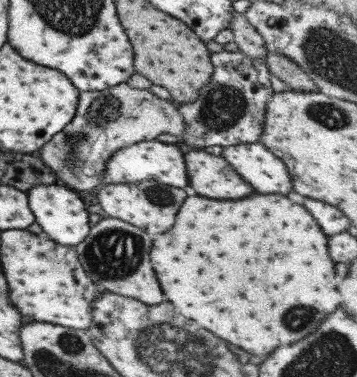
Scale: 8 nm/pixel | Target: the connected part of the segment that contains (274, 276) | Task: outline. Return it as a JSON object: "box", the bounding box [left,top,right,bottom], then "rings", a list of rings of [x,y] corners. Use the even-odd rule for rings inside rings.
{"box":[151,195,341,357],"rings":[[[199,195],[187,197],[185,203],[181,205],[179,213],[177,213],[173,229],[157,235],[157,239],[153,241],[151,265],[159,277],[163,293],[169,297],[167,301],[171,301],[181,315],[197,321],[203,329],[215,333],[217,337],[221,337],[221,339],[225,339],[225,341],[229,341],[229,343],[233,343],[233,345],[241,347],[243,351],[249,351],[255,356],[265,357],[267,353],[271,353],[279,345],[295,343],[295,341],[307,337],[309,333],[313,333],[317,329],[317,323],[325,315],[333,315],[341,303],[339,291],[335,287],[335,263],[329,257],[325,233],[319,229],[317,221],[307,213],[307,209],[303,205],[293,203],[285,195],[251,195],[251,197],[239,199],[239,201],[213,201],[207,197],[199,197]]]}

